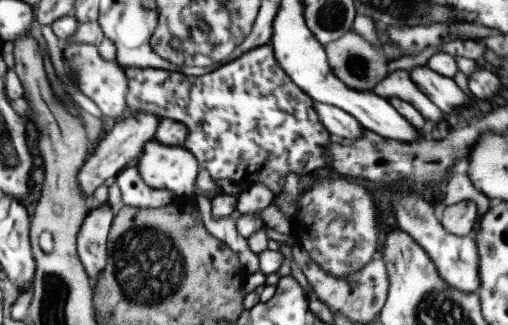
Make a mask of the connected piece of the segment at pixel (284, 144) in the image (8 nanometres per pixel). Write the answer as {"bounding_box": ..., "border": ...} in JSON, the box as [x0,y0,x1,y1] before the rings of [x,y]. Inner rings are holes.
{"bounding_box":[121,44,336,194],"border":[[[269,44],[245,52],[198,77],[160,68],[121,67],[127,77],[126,107],[133,113],[141,110],[161,119],[170,118],[186,124],[188,135],[183,146],[195,156],[200,169],[207,171],[214,181],[227,179],[241,192],[253,184],[263,184],[274,194],[279,194],[289,173],[297,175],[301,181],[321,174],[336,174],[327,168],[324,152],[332,134],[319,118],[314,107],[316,100],[291,80],[277,62]]]}

